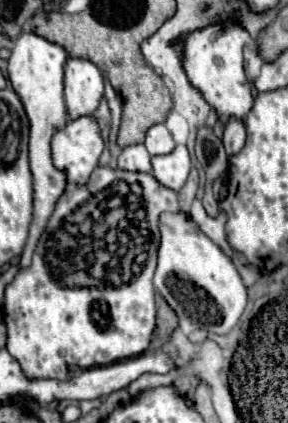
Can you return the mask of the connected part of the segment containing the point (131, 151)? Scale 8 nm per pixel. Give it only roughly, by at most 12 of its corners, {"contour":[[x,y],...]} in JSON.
{"contour":[[143,144],[127,146],[117,168],[151,172],[151,156]]}

